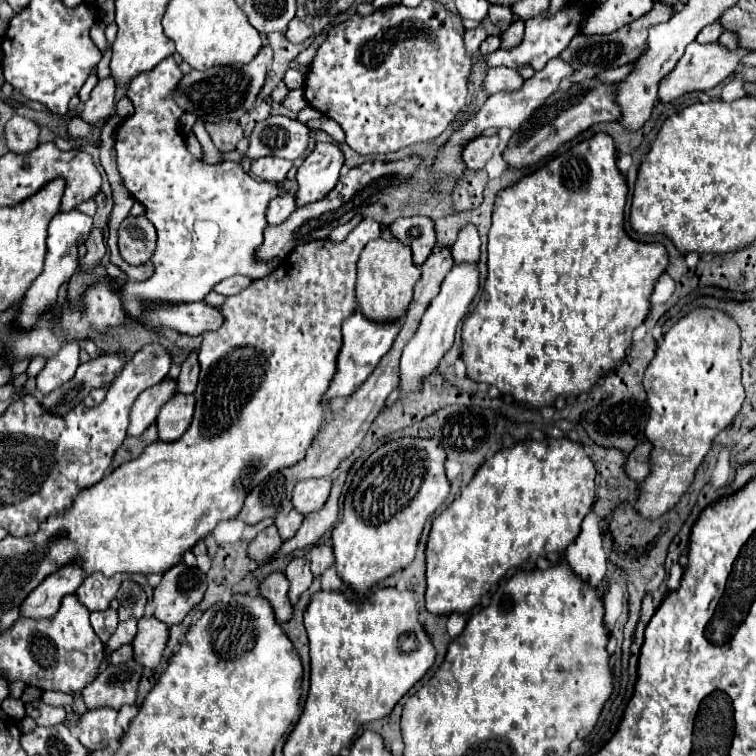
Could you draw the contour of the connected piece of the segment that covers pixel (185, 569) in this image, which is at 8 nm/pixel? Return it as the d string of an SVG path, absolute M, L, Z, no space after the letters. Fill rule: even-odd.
M178 563L162 575L160 585L154 589L154 617L166 625L182 623L182 619L202 601L206 591L206 575L198 567L188 567L186 563Z

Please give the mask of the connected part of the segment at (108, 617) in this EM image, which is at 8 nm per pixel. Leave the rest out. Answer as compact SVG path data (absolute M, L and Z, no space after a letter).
M114 609L94 611L90 615L90 621L92 621L92 627L94 627L96 635L100 637L100 641L106 643L112 637L112 633L116 631L116 627L118 627L118 613Z

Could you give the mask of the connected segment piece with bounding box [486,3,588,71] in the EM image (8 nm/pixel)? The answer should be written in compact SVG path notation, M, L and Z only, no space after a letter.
M570 3L570 5L564 5L554 17L546 19L544 13L534 17L534 19L528 19L526 21L526 33L524 33L524 41L514 47L514 49L498 49L496 53L492 55L486 55L486 63L490 67L498 67L498 65L506 65L510 69L518 69L520 65L526 65L530 63L534 67L534 71L540 71L552 57L558 57L560 51L566 49L568 41L580 31L580 23L582 19L588 15L588 9L584 9L584 5L578 5L578 3Z

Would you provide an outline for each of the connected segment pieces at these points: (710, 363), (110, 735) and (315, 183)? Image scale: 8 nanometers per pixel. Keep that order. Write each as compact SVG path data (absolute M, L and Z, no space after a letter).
M694 309L664 335L654 359L644 371L642 383L650 405L650 419L644 435L652 443L652 451L650 475L638 487L638 499L634 507L642 519L658 519L680 501L694 481L694 473L704 455L710 451L716 435L732 423L742 407L744 387L740 383L740 327L726 313L716 309Z
M94 709L78 717L78 739L88 751L104 749L112 739L122 737L122 727L116 723L116 711Z
M316 143L314 151L304 159L304 163L296 173L296 181L298 181L296 205L304 207L308 203L324 199L334 189L342 165L344 165L344 157L338 145Z

